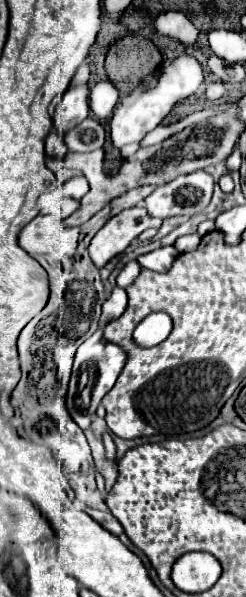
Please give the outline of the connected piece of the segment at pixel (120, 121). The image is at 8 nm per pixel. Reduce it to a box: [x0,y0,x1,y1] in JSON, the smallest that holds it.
[110,55,204,149]

